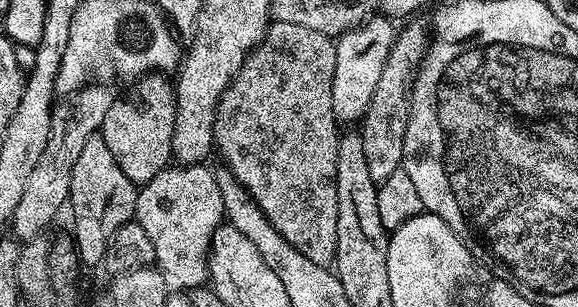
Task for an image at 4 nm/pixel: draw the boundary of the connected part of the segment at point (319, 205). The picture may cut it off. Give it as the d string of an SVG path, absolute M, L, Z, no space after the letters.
M275 20L268 23L263 41L251 51L241 70L231 79L231 84L225 90L221 102L217 106L215 119L215 148L223 155L222 163L230 168L231 173L241 182L241 186L259 204L260 210L269 218L269 222L287 241L309 262L317 262L317 266L331 268L335 263L337 250L337 146L341 135L340 125L333 114L333 70L337 62L335 40L321 34L317 30L309 30L309 26L297 26L297 22L281 22Z

